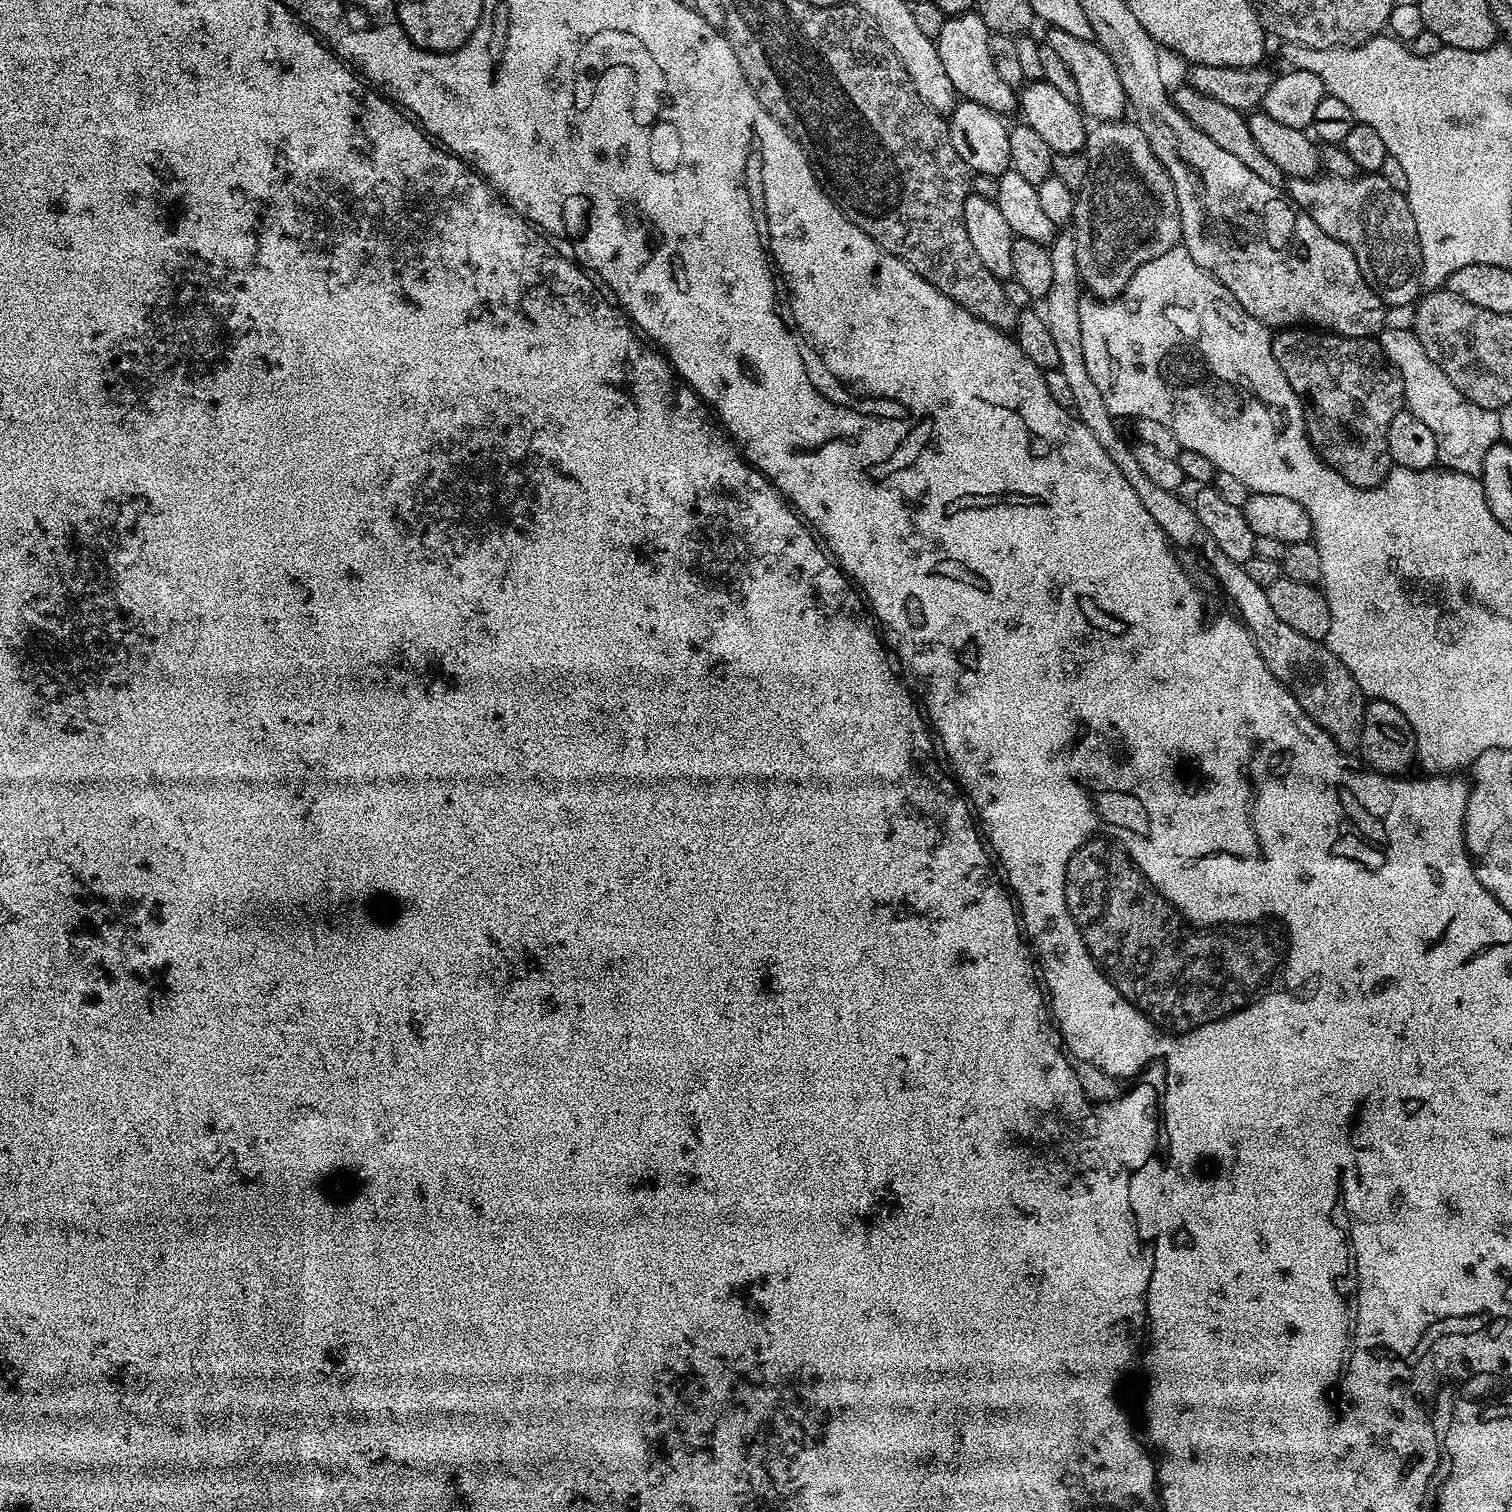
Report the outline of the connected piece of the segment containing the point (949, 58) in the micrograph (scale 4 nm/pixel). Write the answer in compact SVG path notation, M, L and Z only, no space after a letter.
M969 10L958 16L947 17L942 30L934 39L938 58L942 58L942 66L946 66L946 74L950 77L950 82L954 82L957 97L978 102L991 112L1008 114L1011 108L1017 107L1018 92L1005 80L998 78L994 58L990 58L989 35L986 22L982 22L982 18L975 10Z

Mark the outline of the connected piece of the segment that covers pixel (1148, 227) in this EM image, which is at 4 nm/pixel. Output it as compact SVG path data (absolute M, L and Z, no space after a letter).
M1128 118L1102 120L1093 123L1086 132L1086 157L1088 173L1084 185L1075 193L1076 205L1070 221L1076 238L1076 257L1081 285L1100 298L1111 298L1123 293L1130 278L1141 264L1153 260L1166 249L1179 245L1180 211L1174 194L1174 182L1149 146L1140 125Z

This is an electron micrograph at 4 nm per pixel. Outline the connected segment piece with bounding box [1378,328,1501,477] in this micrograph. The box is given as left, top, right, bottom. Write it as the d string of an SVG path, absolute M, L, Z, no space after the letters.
M1384 328L1378 339L1384 359L1402 378L1407 411L1422 418L1422 422L1426 422L1426 427L1433 432L1434 442L1438 442L1437 461L1449 472L1479 477L1484 470L1486 450L1501 439L1499 411L1470 402L1470 398L1466 398L1466 394L1462 394L1462 390L1458 390L1458 386L1446 378L1442 366L1438 366L1438 362L1434 362L1430 354L1422 350L1422 342L1418 342L1411 330Z

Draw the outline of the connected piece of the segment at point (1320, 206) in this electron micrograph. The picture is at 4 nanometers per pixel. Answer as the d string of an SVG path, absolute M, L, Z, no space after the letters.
M1317 174L1315 176L1293 176L1287 181L1286 192L1293 204L1300 211L1310 214L1310 218L1314 218L1314 222L1318 222L1320 229L1326 234L1330 234L1330 238L1334 238L1338 242L1342 242L1354 254L1354 258L1358 262L1358 270L1362 270L1362 274L1366 278L1366 282L1373 290L1384 300L1388 306L1402 306L1403 304L1412 304L1413 301L1421 295L1422 285L1420 283L1420 239L1416 233L1414 226L1414 214L1408 205L1407 195L1398 190L1394 190L1394 186L1390 186L1390 182L1386 182L1386 178L1379 174L1358 174L1354 178L1342 178L1338 176L1329 176L1327 174Z

